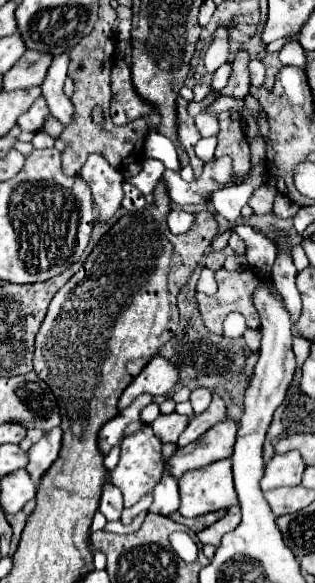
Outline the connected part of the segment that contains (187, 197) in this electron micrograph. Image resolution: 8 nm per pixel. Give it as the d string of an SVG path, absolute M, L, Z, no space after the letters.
M227 157L211 159L209 163L205 163L201 177L195 179L193 183L185 183L181 179L181 175L175 171L165 169L165 173L163 173L171 201L181 207L207 203L215 191L219 191L223 187L241 185L247 181L247 177L249 177L249 173L245 175L245 179L239 179L231 167L231 159L227 159Z

